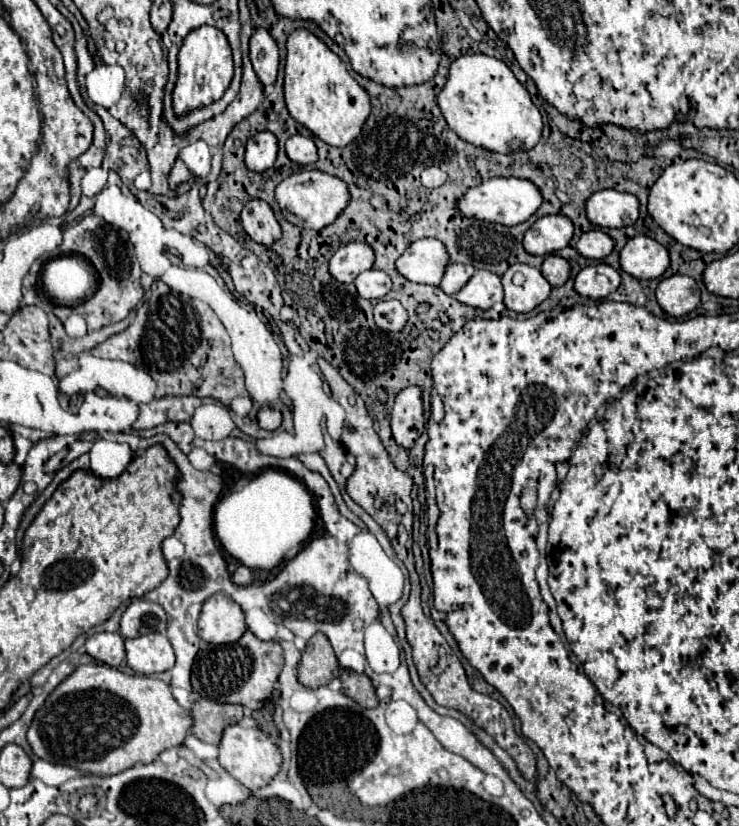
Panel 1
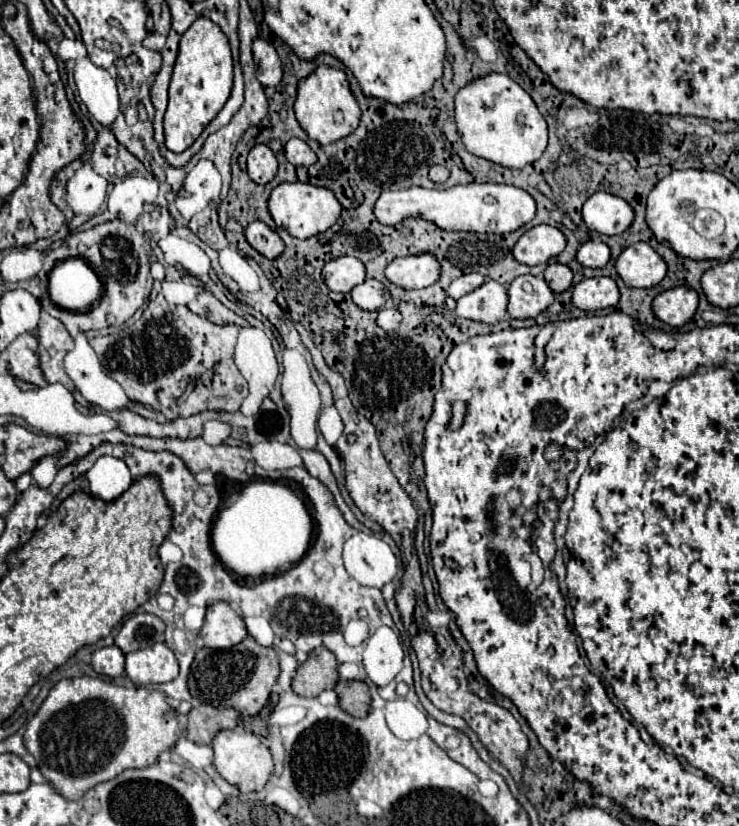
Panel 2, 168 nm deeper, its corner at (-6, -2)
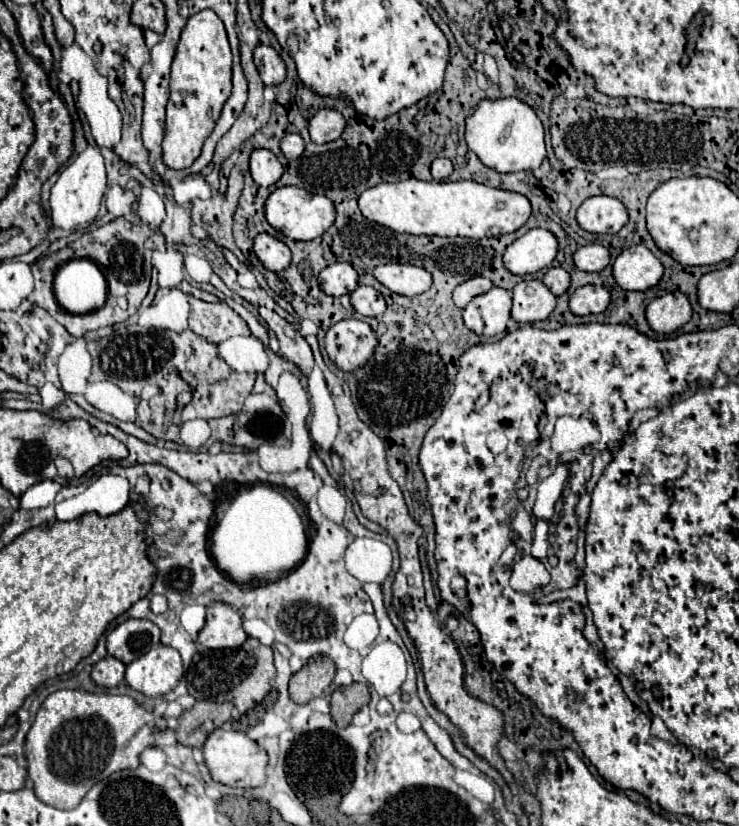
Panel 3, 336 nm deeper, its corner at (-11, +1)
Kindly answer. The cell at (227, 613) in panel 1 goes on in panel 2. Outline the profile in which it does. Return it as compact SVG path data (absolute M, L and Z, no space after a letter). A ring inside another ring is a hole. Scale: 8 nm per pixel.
M213 603L207 607L205 623L201 627L201 639L205 647L227 649L235 643L241 643L247 637L243 619L225 603Z

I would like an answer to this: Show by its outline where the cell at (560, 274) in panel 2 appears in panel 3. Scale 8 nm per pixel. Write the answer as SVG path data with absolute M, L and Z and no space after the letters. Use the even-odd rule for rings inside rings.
M548 268L548 272L544 274L542 282L556 294L556 296L562 296L568 286L570 286L570 274L564 270L564 268Z

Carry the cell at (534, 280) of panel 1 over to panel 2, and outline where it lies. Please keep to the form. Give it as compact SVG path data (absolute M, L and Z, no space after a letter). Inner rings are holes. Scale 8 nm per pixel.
M521 275L509 285L509 315L529 319L543 313L553 303L555 293L541 277Z

